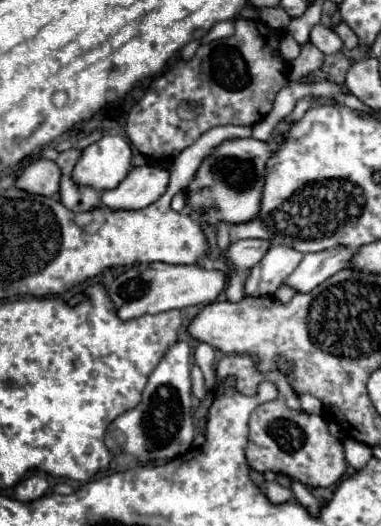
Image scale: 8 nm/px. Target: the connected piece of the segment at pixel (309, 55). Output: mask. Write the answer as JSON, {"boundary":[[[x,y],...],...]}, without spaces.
{"boundary":[[[305,43],[301,49],[301,55],[295,61],[291,61],[291,65],[289,65],[289,79],[301,81],[303,75],[307,75],[315,69],[321,69],[323,63],[325,63],[325,55],[313,43]]]}

